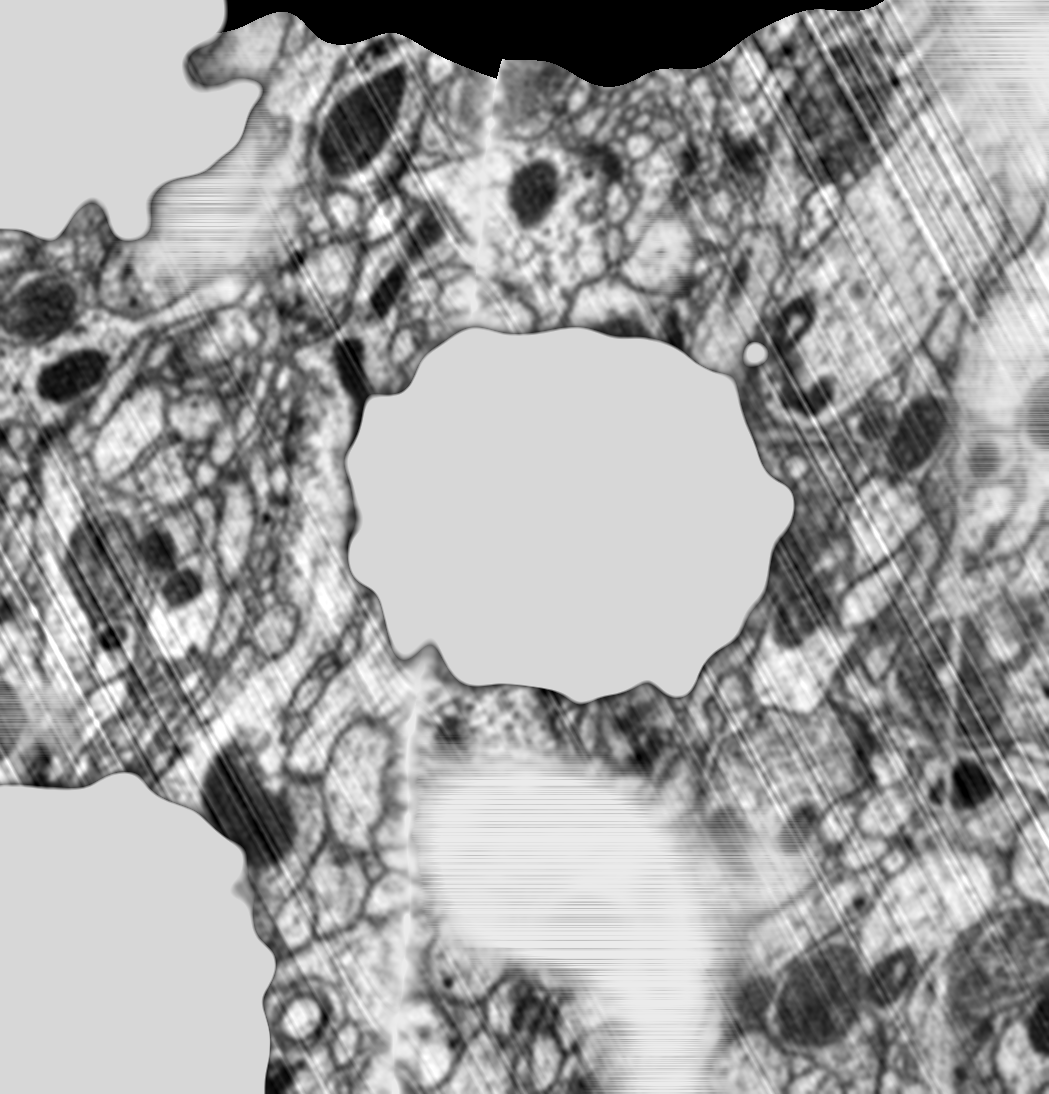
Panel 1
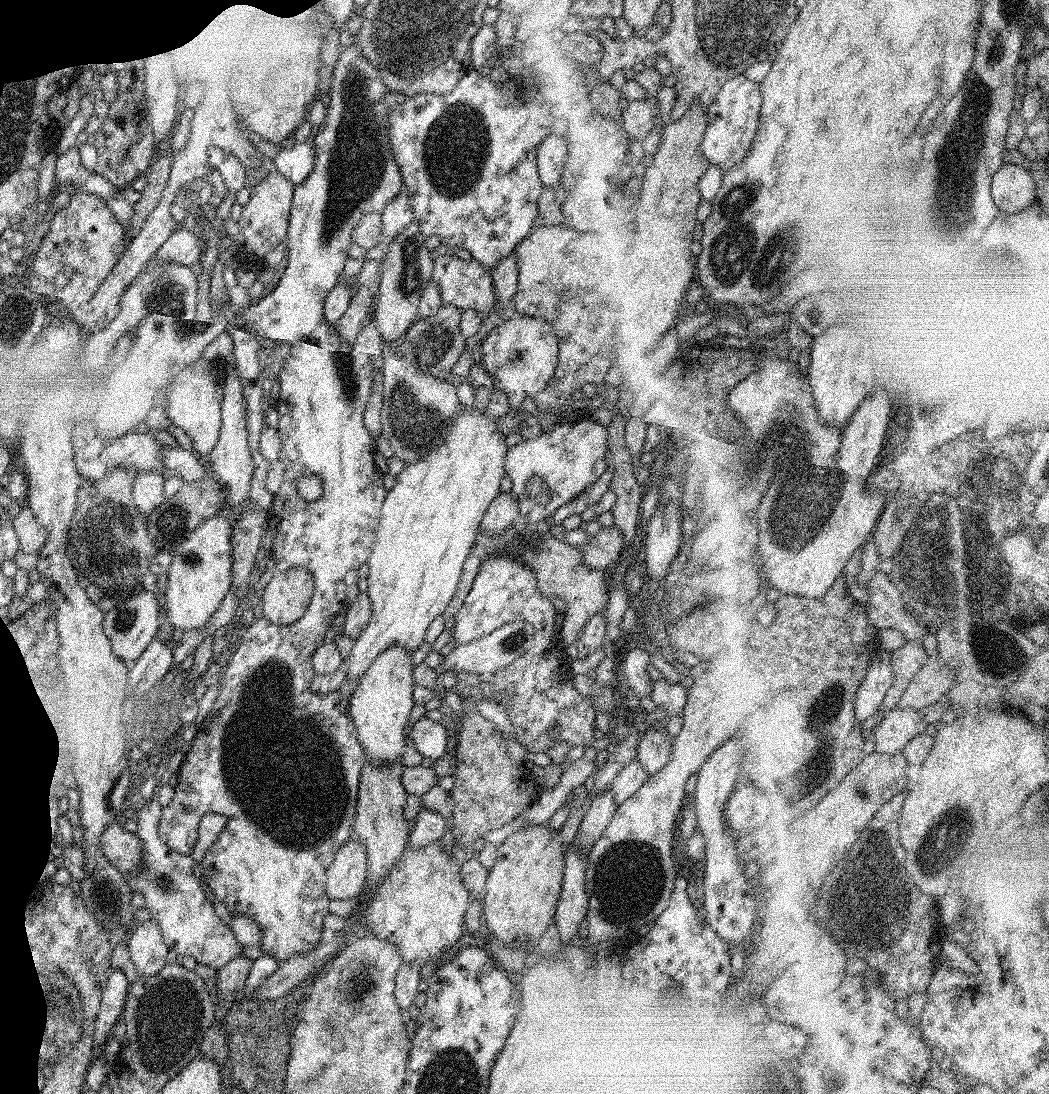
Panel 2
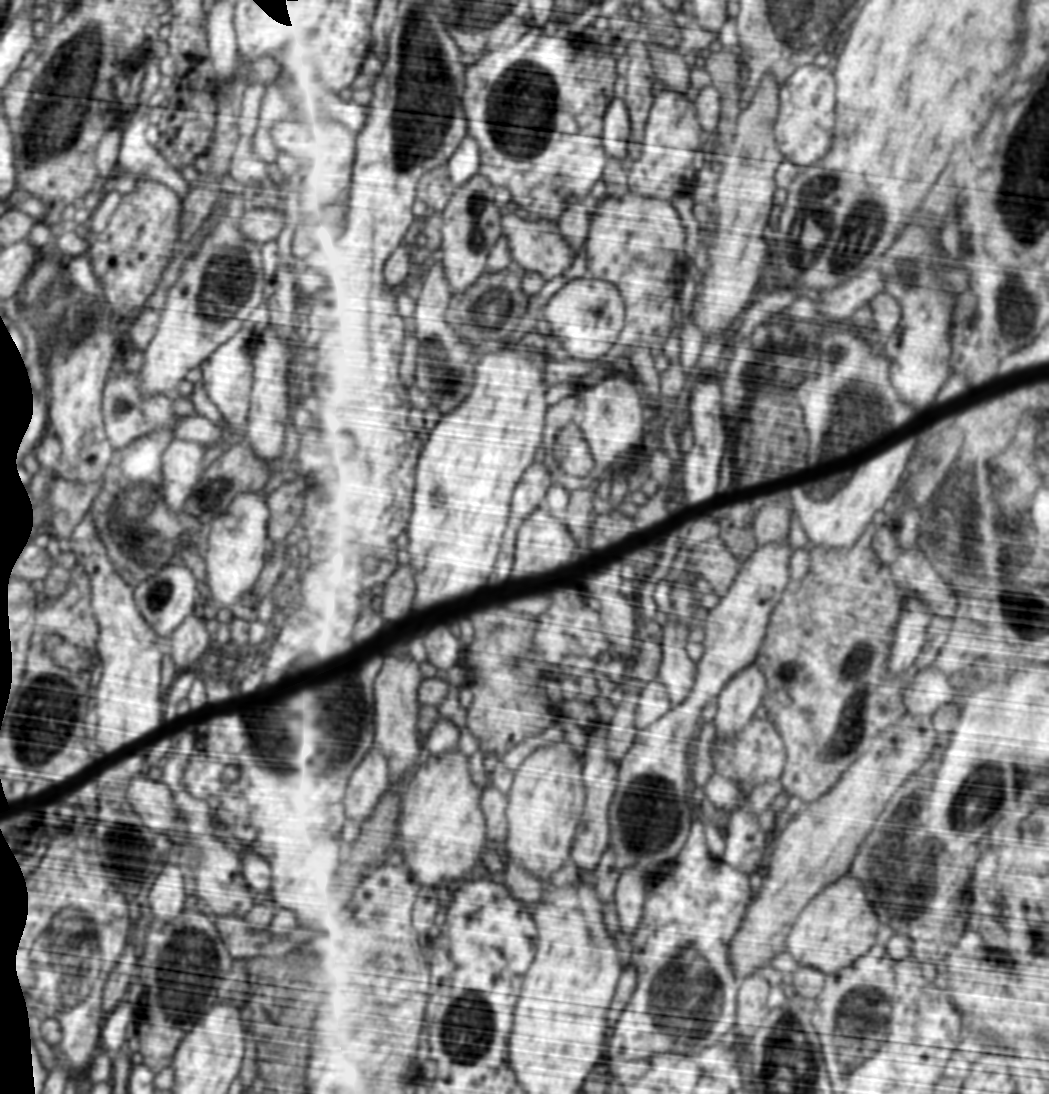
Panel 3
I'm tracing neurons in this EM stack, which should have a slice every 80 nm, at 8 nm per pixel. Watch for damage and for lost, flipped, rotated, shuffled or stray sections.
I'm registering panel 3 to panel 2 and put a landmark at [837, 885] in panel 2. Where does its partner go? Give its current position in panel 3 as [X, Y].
[867, 850]

